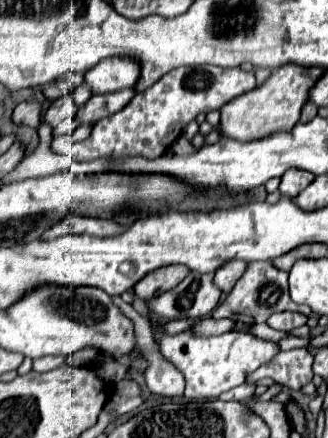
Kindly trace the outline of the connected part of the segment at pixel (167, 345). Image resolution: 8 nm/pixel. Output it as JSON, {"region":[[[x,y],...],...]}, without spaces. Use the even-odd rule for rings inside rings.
{"region":[[[157,321],[157,329],[153,329],[155,343],[159,345],[161,355],[173,363],[185,375],[185,397],[187,399],[215,399],[221,393],[243,385],[247,375],[253,373],[263,363],[271,361],[273,355],[279,353],[273,341],[263,341],[251,335],[249,331],[229,331],[219,337],[197,337],[191,331],[167,335],[161,329],[161,321]]]}

